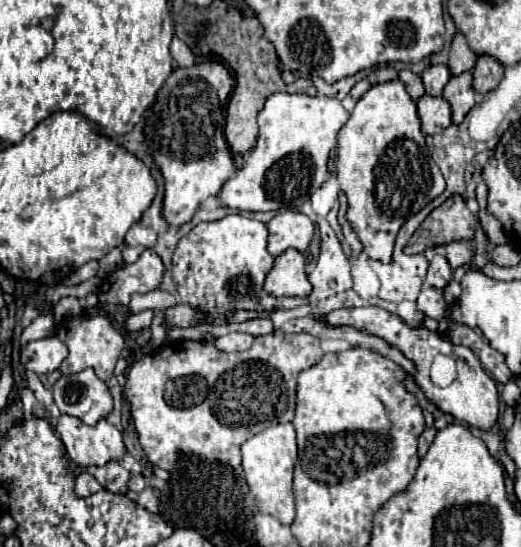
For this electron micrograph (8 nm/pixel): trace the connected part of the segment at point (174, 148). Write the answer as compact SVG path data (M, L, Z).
M204 63L172 71L158 93L154 115L144 133L150 153L166 181L164 217L170 225L192 221L200 203L210 195L218 195L236 171L224 137L224 111L232 85L234 81L222 63Z

